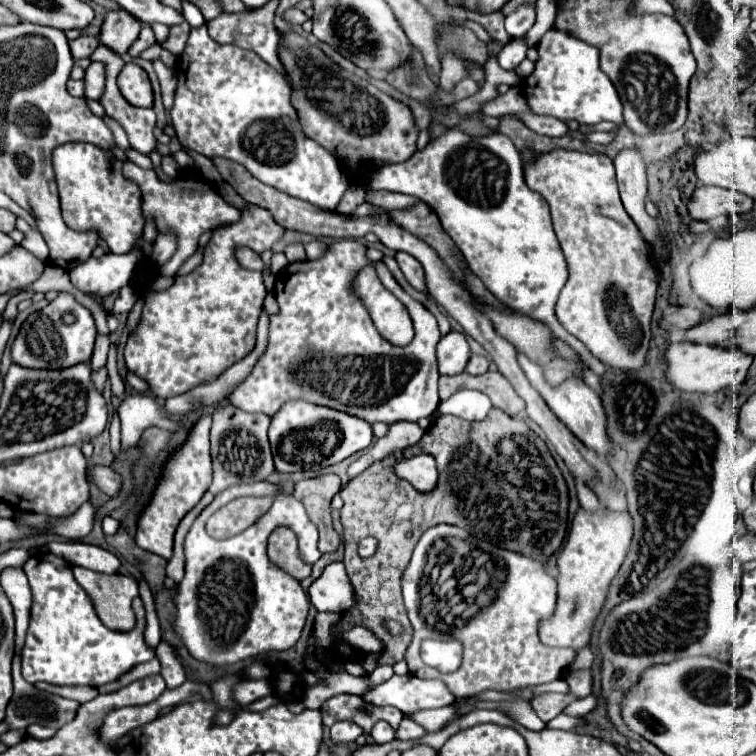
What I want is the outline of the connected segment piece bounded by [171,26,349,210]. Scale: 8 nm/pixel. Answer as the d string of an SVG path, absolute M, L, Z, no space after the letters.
M207 26L193 28L187 40L187 48L177 62L175 74L179 84L175 90L175 104L171 108L171 124L183 146L207 158L221 156L235 160L243 164L257 180L289 196L309 200L311 204L325 210L337 208L343 192L349 186L345 168L339 164L339 160L335 160L335 156L331 156L331 152L327 152L327 148L305 136L291 104L289 86L267 62L255 56L255 52L247 52L231 44L215 44L207 34Z

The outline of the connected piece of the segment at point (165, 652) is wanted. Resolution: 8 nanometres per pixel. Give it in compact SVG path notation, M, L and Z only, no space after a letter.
M159 642L157 646L157 658L161 660L161 676L165 678L169 688L181 686L187 680L187 672L185 666L179 662L179 658L173 654L173 648L169 642Z

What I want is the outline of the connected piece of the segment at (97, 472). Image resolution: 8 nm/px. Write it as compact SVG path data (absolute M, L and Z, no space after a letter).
M95 464L87 470L87 480L109 496L115 496L119 492L119 484L121 484L119 474L115 474L111 468L99 466L99 464Z

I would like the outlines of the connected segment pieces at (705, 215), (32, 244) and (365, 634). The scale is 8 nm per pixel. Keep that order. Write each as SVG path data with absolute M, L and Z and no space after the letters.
M703 186L697 188L687 204L689 216L693 220L709 222L723 214L743 214L753 208L753 200L745 194L739 194L735 190L725 190L719 186Z
M17 218L16 229L24 234L21 246L30 251L34 256L45 261L49 255L49 248L38 230L33 228L22 218Z
M351 628L349 632L343 634L343 638L351 644L357 644L359 650L371 650L371 652L377 652L381 650L381 642L375 640L375 636L367 630L367 628Z

